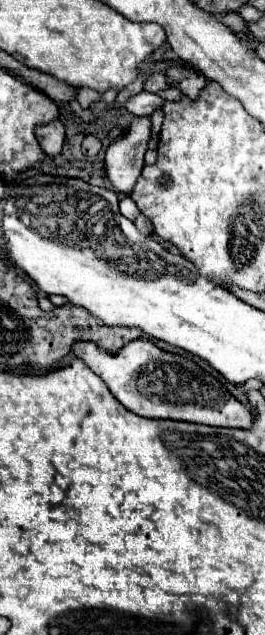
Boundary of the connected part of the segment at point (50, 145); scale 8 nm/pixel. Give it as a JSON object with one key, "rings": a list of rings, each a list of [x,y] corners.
{"rings":[[[57,119],[51,125],[41,125],[39,129],[35,129],[35,135],[39,137],[39,145],[41,149],[49,155],[55,157],[61,153],[63,141],[65,141],[65,125]]]}

